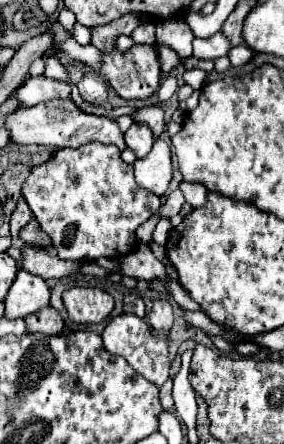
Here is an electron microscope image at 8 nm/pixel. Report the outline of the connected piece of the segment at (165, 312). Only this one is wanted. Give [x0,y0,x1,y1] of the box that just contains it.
[148,298,174,334]

